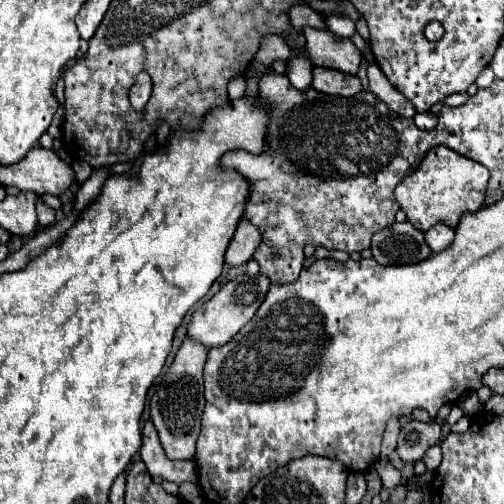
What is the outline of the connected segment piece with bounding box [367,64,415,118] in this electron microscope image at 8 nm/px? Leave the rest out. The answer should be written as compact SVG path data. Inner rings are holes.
M369 64L367 76L369 76L369 90L375 96L379 96L395 114L399 114L403 118L415 116L413 104L387 80L387 76L381 72L381 68L377 64Z

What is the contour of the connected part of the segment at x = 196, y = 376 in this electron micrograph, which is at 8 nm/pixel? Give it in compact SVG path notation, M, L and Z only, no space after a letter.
M185 338L183 346L175 354L173 364L169 366L167 376L157 386L149 406L151 420L159 432L161 444L171 460L191 460L195 458L195 442L201 426L201 412L205 406L203 398L203 366L207 360L207 348L191 338Z

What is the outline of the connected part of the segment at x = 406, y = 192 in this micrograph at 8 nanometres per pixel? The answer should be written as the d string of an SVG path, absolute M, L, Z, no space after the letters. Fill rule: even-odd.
M437 146L427 152L423 162L411 176L405 176L405 180L401 180L401 184L395 188L395 198L401 210L405 210L407 220L421 232L427 232L439 222L455 228L459 224L457 220L465 212L473 212L483 206L487 182L489 170L483 164L463 158L455 150Z

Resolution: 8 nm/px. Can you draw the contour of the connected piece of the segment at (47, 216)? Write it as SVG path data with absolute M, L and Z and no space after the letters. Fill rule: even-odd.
M41 198L37 200L37 218L39 218L39 226L51 226L55 222L55 210L51 206L47 206Z

